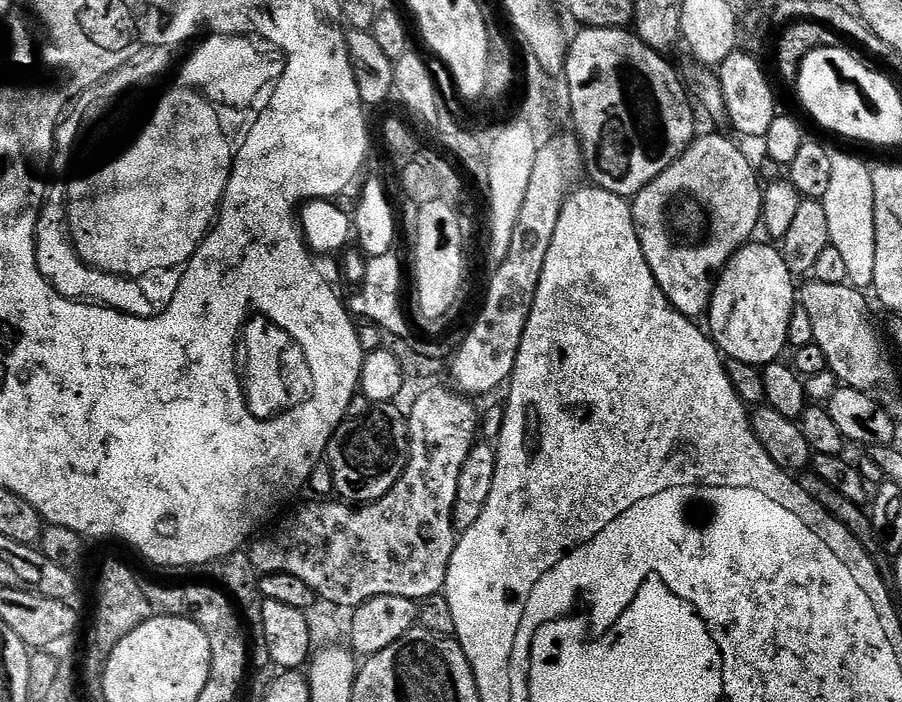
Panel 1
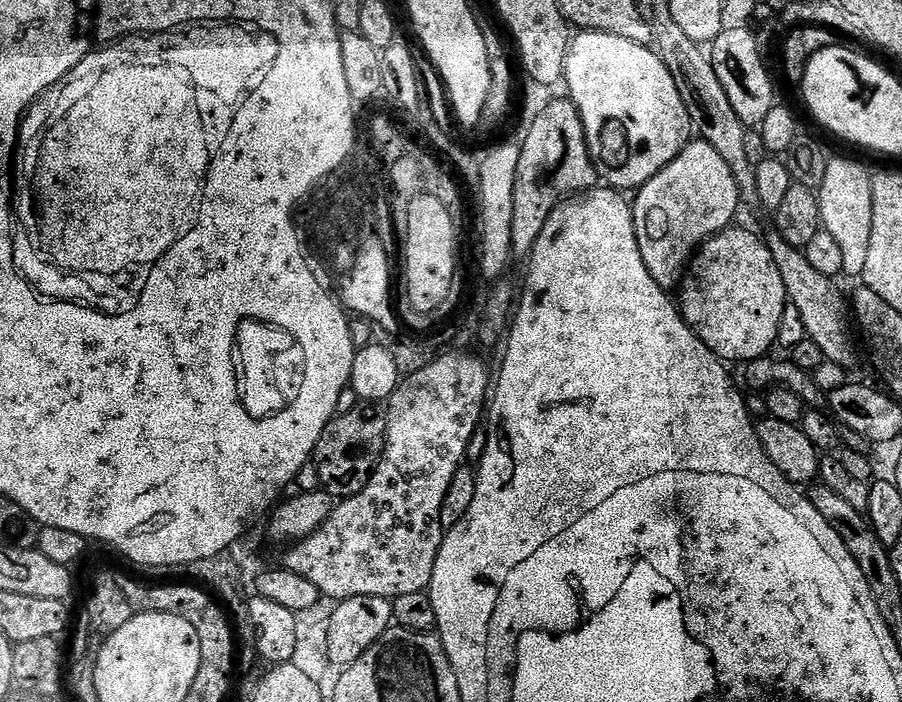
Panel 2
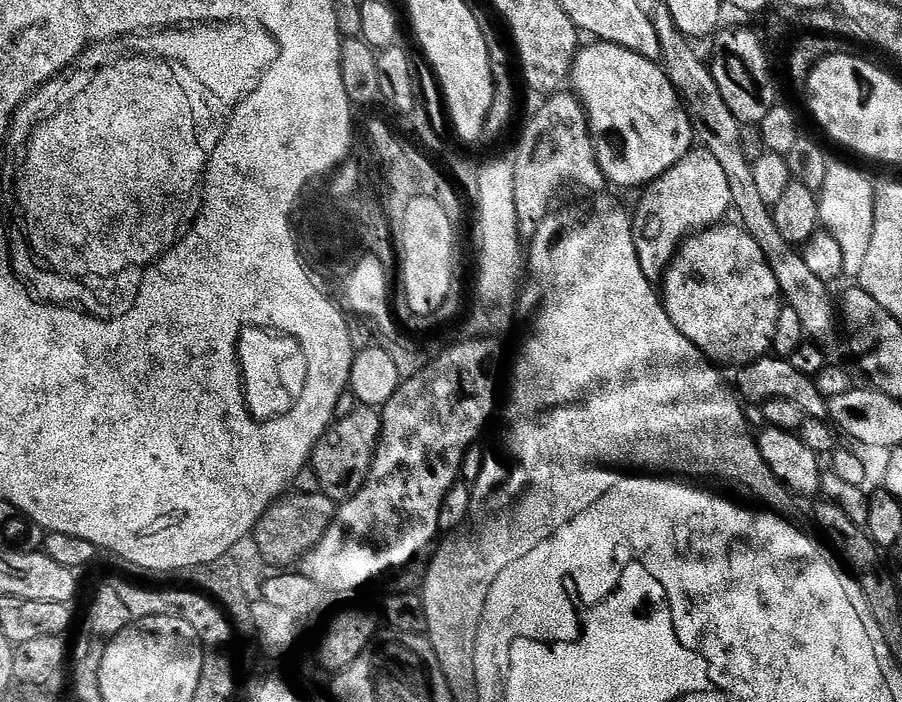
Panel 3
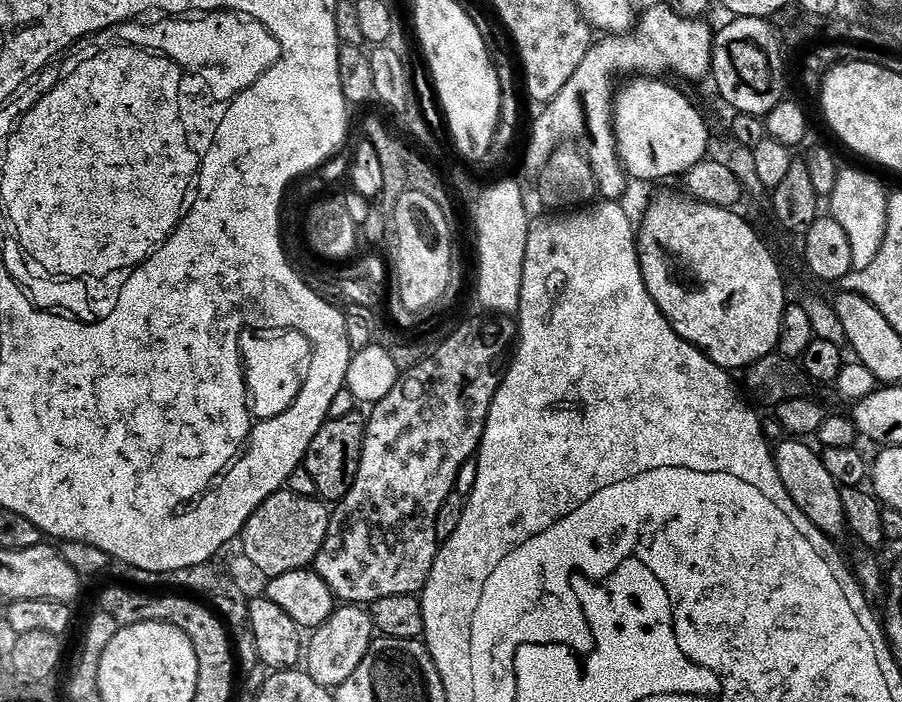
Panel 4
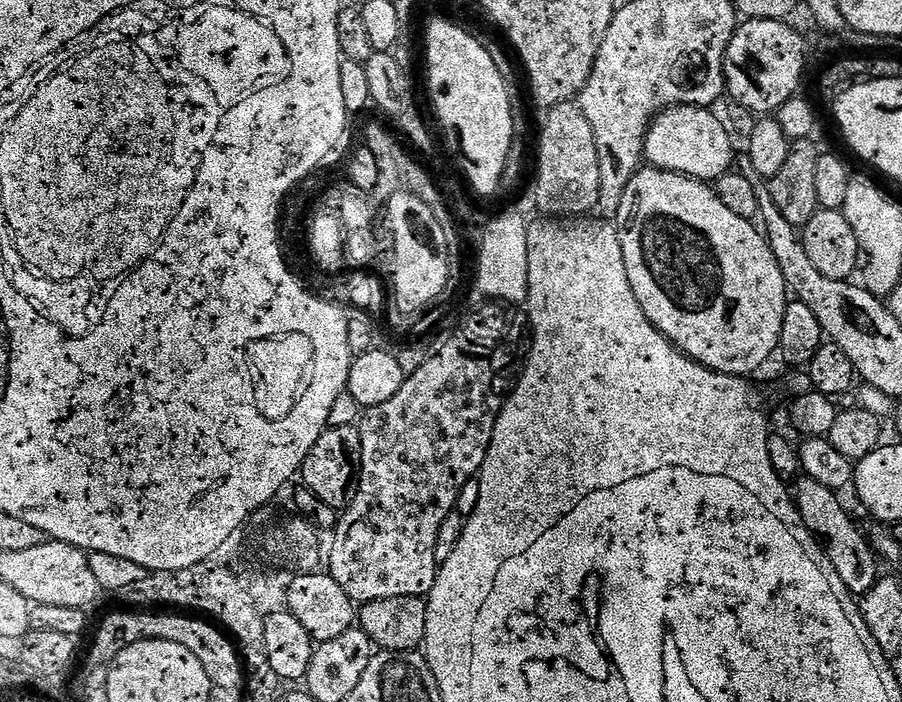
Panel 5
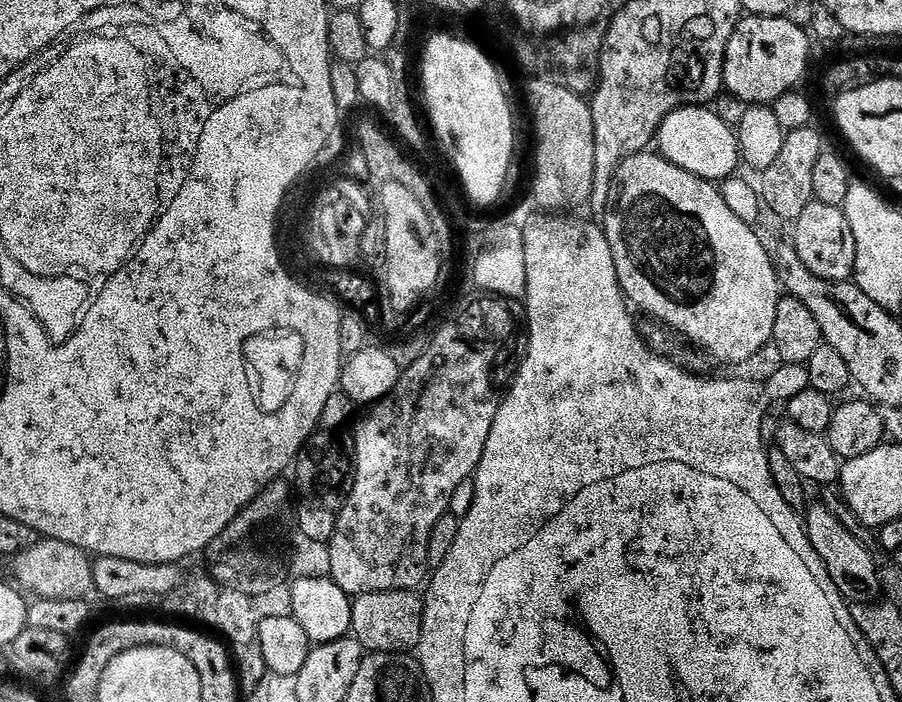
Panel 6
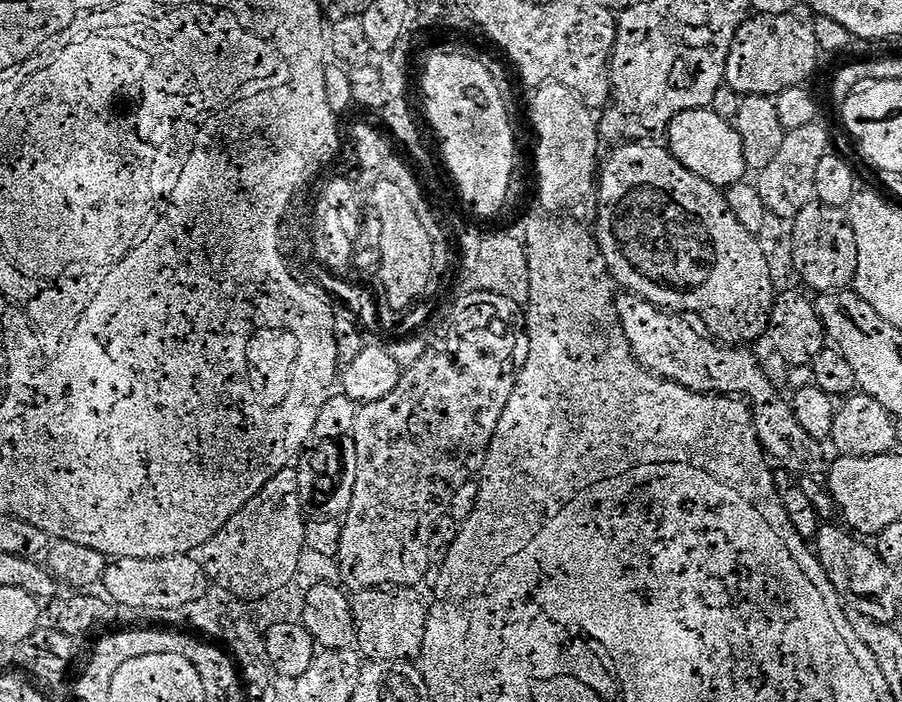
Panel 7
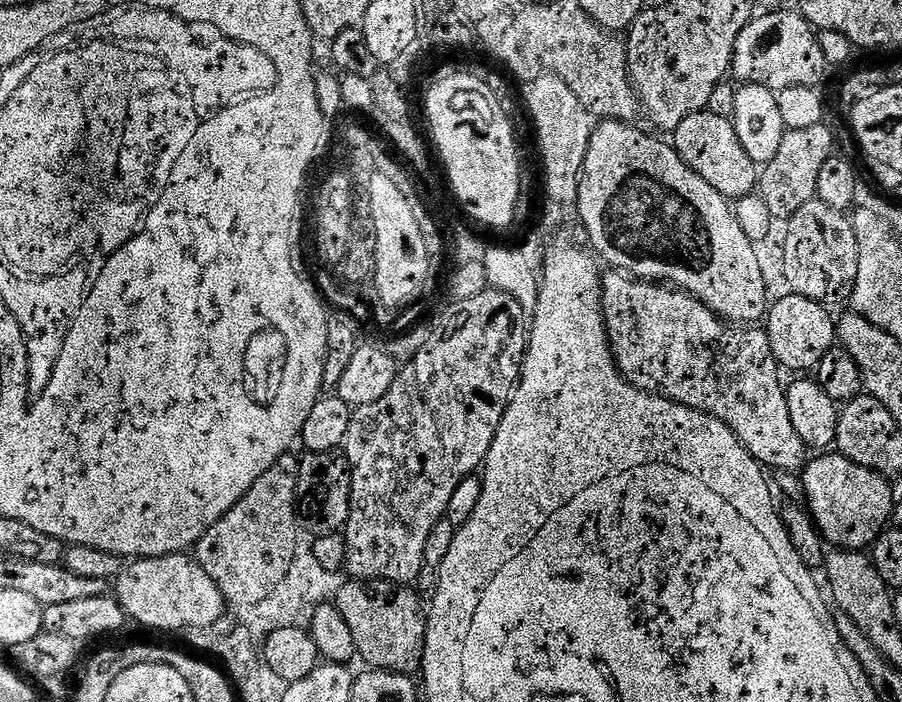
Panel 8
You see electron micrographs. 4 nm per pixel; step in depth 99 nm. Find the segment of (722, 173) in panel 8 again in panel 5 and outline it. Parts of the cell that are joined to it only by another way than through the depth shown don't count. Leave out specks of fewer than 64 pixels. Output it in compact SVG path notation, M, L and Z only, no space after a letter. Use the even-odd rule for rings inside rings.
M677 104L656 113L644 134L642 156L653 168L681 172L696 180L715 181L732 164L732 140L718 117L704 106Z

